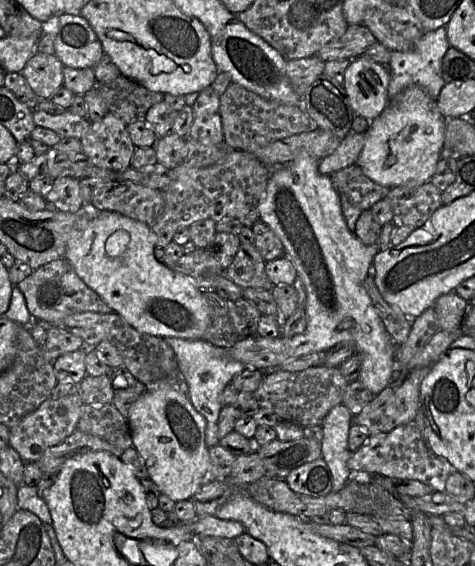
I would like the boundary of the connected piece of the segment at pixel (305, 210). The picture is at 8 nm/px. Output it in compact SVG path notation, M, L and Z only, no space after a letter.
M301 153L294 160L273 169L259 204L259 220L265 223L281 240L285 256L293 262L298 276L305 284L307 293L306 329L303 333L291 338L282 336L264 338L252 335L238 341L226 351L231 359L243 363L246 368L270 370L289 358L298 358L316 352L326 353L339 343L351 344L361 359L359 380L375 396L396 382L396 351L398 346L374 308L364 287L364 281L368 276L374 256L379 251L392 247L390 237L394 225L382 225L380 237L375 244L365 245L362 243L346 223L341 196L335 189L330 175L319 172L320 160L309 153Z

